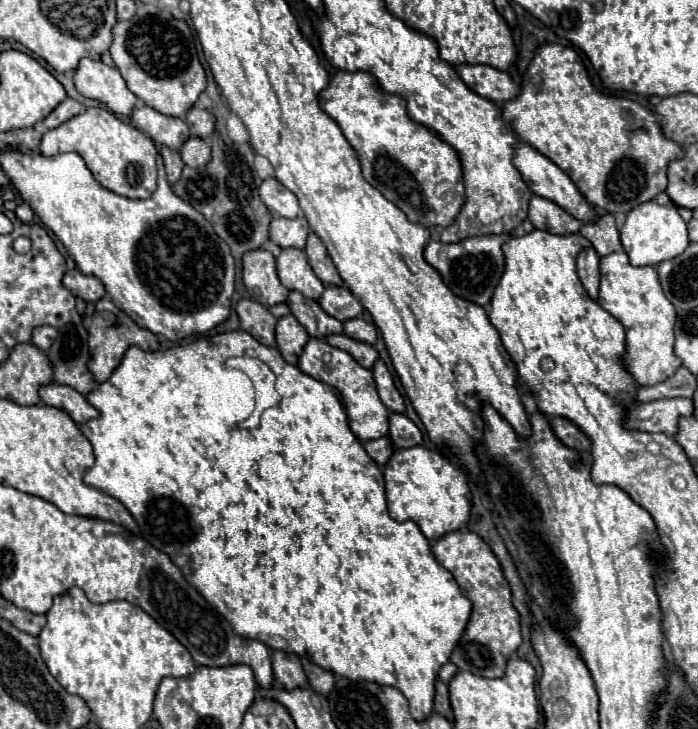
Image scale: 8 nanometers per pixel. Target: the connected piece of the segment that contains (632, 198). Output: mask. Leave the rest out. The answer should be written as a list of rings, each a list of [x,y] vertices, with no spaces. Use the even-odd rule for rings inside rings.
[[[542,44],[522,76],[520,94],[506,102],[502,108],[502,116],[512,124],[522,142],[532,144],[538,152],[548,156],[554,164],[558,164],[582,192],[582,196],[596,206],[598,210],[630,212],[634,206],[652,200],[656,194],[666,190],[666,166],[670,160],[682,156],[680,146],[666,138],[660,130],[660,122],[652,110],[640,106],[628,98],[606,96],[594,88],[582,58],[566,46],[560,44]]]

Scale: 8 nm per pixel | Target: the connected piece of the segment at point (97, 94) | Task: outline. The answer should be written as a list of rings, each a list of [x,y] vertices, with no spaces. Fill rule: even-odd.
[[[84,58],[78,64],[78,70],[74,72],[72,80],[82,96],[98,100],[114,114],[130,118],[136,106],[136,96],[128,90],[122,74],[116,68],[106,66],[104,62]]]

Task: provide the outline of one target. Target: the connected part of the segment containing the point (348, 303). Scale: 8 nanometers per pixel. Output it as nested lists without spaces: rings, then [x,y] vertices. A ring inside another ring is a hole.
[[[326,286],[318,304],[328,316],[332,316],[340,322],[356,318],[364,310],[362,304],[358,302],[358,298],[354,298],[354,294],[346,286]]]

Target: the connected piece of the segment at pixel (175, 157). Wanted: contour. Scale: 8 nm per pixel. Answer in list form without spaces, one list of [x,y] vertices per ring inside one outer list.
[[[160,146],[160,154],[164,158],[164,166],[166,166],[166,174],[168,174],[168,182],[170,184],[176,184],[180,174],[182,174],[182,168],[184,168],[184,162],[180,158],[178,152],[166,148],[166,146]]]

